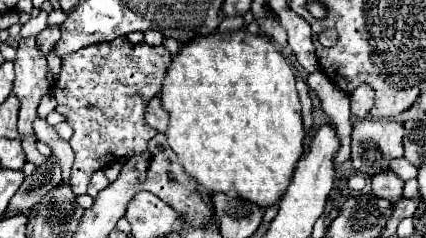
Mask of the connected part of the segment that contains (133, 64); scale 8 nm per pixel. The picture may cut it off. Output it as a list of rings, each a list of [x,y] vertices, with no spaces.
[[[117,37],[109,43],[95,43],[81,51],[63,55],[61,73],[53,85],[53,97],[57,99],[55,111],[65,117],[73,127],[69,145],[75,153],[71,171],[71,189],[75,195],[87,191],[91,173],[103,169],[129,153],[143,153],[149,141],[155,137],[145,119],[145,107],[151,97],[161,91],[167,67],[171,65],[171,53],[147,43],[131,43],[127,37]]]

